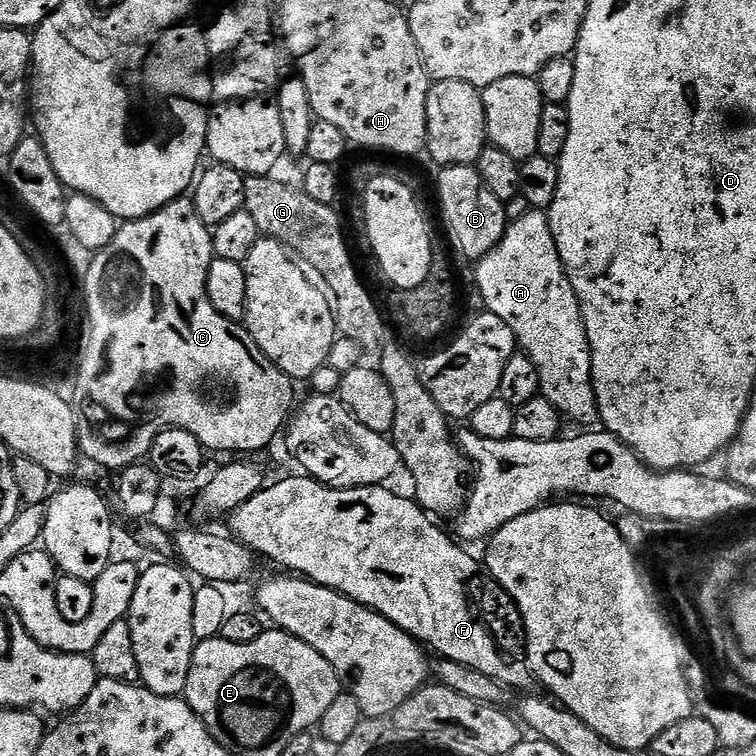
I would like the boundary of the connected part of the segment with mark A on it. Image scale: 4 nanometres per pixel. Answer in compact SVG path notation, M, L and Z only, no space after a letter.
M530 210L522 218L511 221L498 246L490 250L490 254L483 256L475 268L476 288L484 299L483 307L502 318L506 326L510 326L517 345L532 359L534 366L538 366L540 395L545 396L567 419L569 416L570 419L584 424L580 426L595 425L599 421L600 411L592 385L590 342L586 338L586 326L580 303L574 294L574 286L570 286L570 278L560 261L547 211Z

